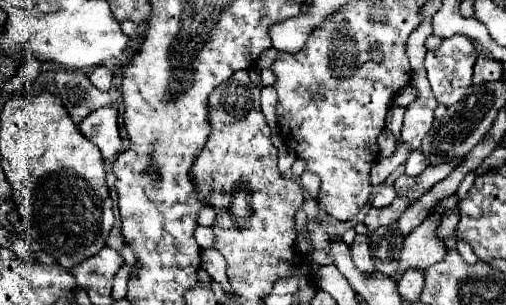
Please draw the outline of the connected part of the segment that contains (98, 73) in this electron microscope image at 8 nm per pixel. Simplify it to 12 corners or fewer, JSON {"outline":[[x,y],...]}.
{"outline":[[97,66],[89,74],[95,88],[109,92],[113,72]]}

